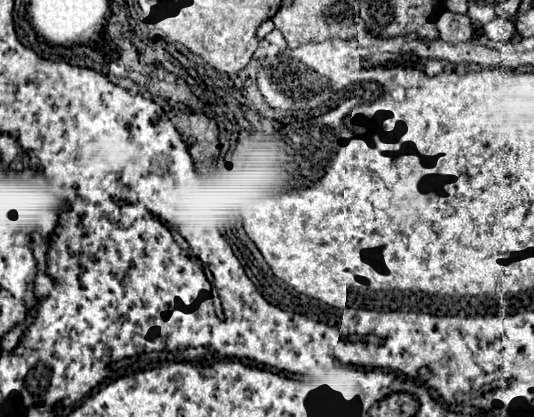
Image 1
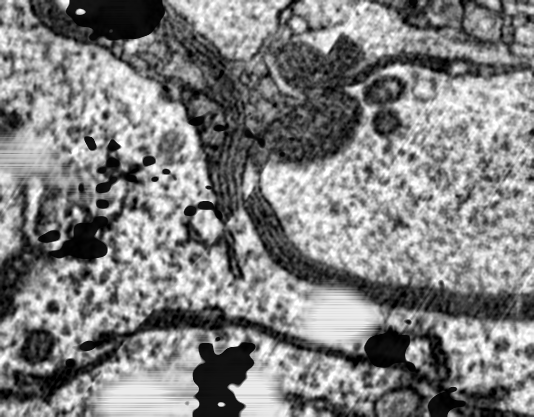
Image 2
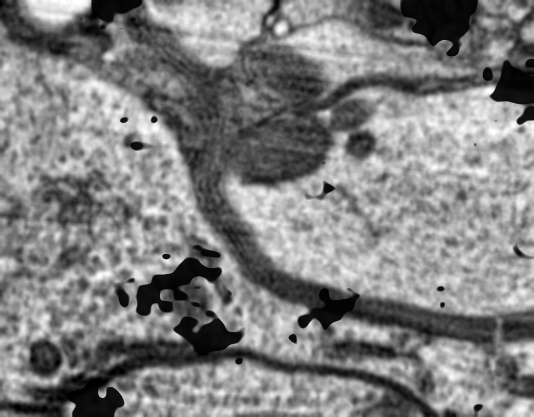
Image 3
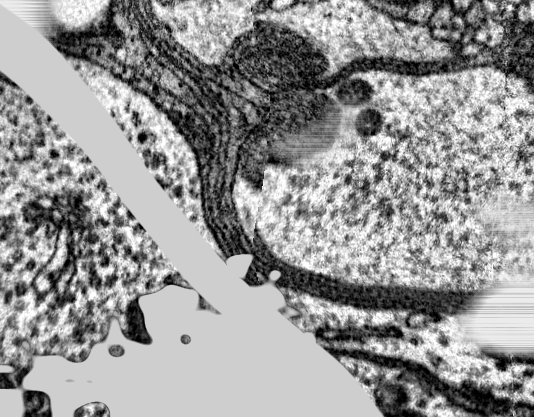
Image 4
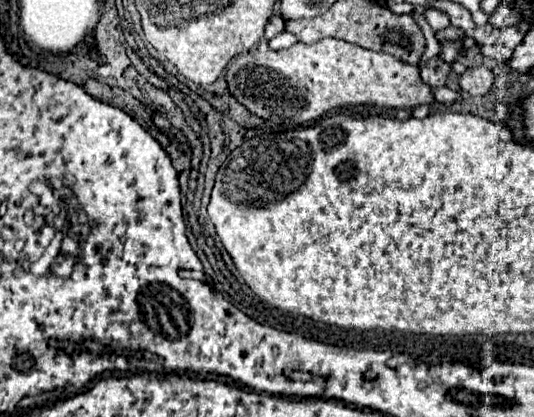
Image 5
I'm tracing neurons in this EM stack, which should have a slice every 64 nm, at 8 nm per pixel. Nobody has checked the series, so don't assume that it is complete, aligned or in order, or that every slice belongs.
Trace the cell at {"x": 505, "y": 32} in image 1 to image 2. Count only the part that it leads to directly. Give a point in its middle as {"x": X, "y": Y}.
{"x": 528, "y": 35}

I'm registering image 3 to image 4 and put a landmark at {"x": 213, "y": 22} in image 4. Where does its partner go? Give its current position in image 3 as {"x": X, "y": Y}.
{"x": 219, "y": 29}

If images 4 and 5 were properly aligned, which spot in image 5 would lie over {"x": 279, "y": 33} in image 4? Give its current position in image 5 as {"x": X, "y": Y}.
{"x": 277, "y": 73}

